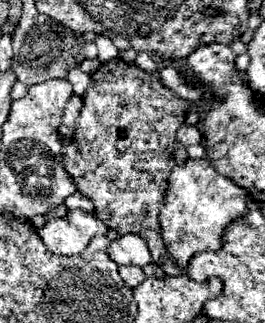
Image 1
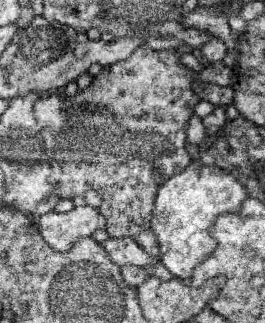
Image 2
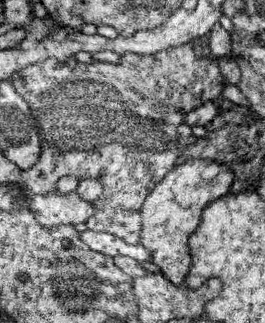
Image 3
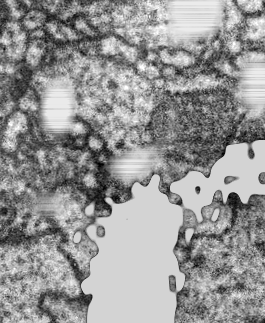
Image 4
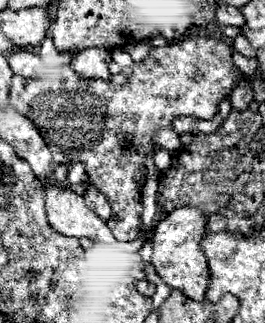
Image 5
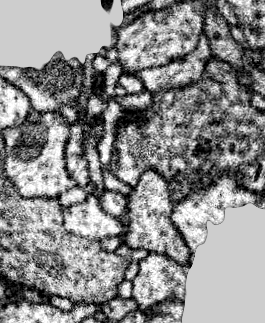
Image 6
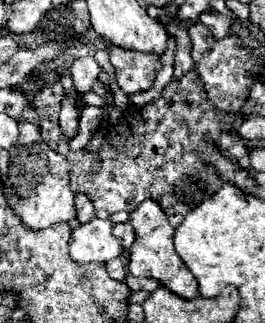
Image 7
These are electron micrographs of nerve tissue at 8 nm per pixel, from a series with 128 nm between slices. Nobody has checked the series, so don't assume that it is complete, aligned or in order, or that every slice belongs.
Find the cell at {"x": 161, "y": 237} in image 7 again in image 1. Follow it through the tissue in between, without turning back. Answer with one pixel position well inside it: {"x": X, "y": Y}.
{"x": 199, "y": 205}

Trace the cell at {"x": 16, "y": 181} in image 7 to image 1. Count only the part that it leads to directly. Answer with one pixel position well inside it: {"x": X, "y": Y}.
{"x": 69, "y": 236}

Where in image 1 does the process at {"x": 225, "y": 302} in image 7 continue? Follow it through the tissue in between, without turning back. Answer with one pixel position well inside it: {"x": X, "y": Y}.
{"x": 164, "y": 306}

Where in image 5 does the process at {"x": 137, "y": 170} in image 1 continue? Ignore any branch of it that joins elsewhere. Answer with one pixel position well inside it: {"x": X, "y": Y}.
{"x": 109, "y": 129}

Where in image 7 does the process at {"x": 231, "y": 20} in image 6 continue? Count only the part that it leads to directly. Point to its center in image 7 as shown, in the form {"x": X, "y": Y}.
{"x": 221, "y": 26}

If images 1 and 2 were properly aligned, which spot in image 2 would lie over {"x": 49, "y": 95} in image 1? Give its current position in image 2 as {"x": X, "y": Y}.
{"x": 49, "y": 93}

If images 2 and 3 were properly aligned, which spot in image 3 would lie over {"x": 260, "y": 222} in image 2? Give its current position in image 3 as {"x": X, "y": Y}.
{"x": 249, "y": 210}

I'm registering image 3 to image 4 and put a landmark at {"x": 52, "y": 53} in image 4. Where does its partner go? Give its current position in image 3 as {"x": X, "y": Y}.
{"x": 208, "y": 39}

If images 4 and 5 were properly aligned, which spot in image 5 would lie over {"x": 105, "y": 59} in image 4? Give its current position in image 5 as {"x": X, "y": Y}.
{"x": 171, "y": 61}

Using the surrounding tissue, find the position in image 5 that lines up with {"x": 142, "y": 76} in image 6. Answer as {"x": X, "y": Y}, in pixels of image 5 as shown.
{"x": 164, "y": 113}

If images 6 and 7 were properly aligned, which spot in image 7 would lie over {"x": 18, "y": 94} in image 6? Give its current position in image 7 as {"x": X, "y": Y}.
{"x": 12, "y": 128}

